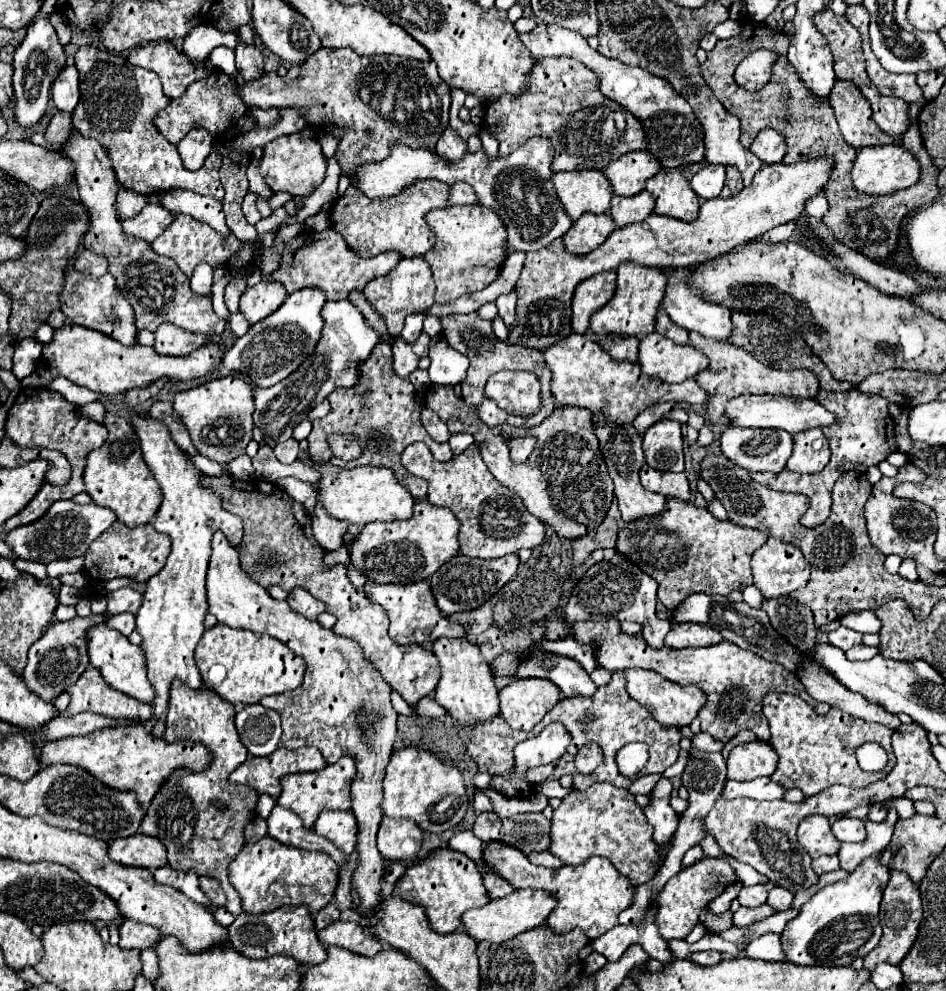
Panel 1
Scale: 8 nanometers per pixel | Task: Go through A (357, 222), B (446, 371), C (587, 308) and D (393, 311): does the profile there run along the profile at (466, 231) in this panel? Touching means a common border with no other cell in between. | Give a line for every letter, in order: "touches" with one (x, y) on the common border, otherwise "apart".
A: touches (432, 228)
B: apart
C: apart
D: touches (432, 276)

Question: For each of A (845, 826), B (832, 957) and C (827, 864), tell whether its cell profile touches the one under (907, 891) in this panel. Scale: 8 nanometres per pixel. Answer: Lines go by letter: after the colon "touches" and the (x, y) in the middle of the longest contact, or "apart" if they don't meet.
A: apart
B: touches (878, 915)
C: apart

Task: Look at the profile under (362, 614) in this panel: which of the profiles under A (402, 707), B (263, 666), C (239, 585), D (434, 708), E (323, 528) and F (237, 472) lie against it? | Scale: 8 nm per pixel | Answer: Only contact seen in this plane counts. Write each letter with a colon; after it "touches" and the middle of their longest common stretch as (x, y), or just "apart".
A: touches (402, 698)
B: apart
C: touches (364, 655)
D: touches (422, 698)
E: touches (314, 536)
F: touches (239, 479)

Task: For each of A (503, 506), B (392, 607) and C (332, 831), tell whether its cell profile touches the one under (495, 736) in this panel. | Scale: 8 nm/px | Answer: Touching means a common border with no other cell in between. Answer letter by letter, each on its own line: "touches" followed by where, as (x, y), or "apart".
A: apart
B: apart
C: apart

